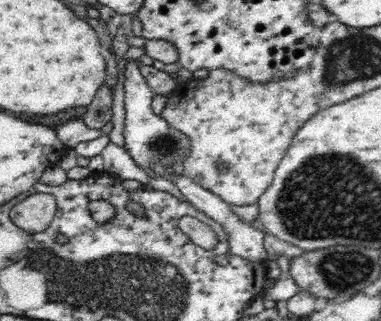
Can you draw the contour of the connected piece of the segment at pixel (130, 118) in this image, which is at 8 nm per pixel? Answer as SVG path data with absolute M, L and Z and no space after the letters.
M127 61L124 71L124 149L130 154L135 165L144 171L164 167L172 171L174 163L184 163L192 153L193 141L186 133L174 127L165 117L156 115L152 109L152 98L155 96L152 86L148 84L144 75L140 73L135 61Z

